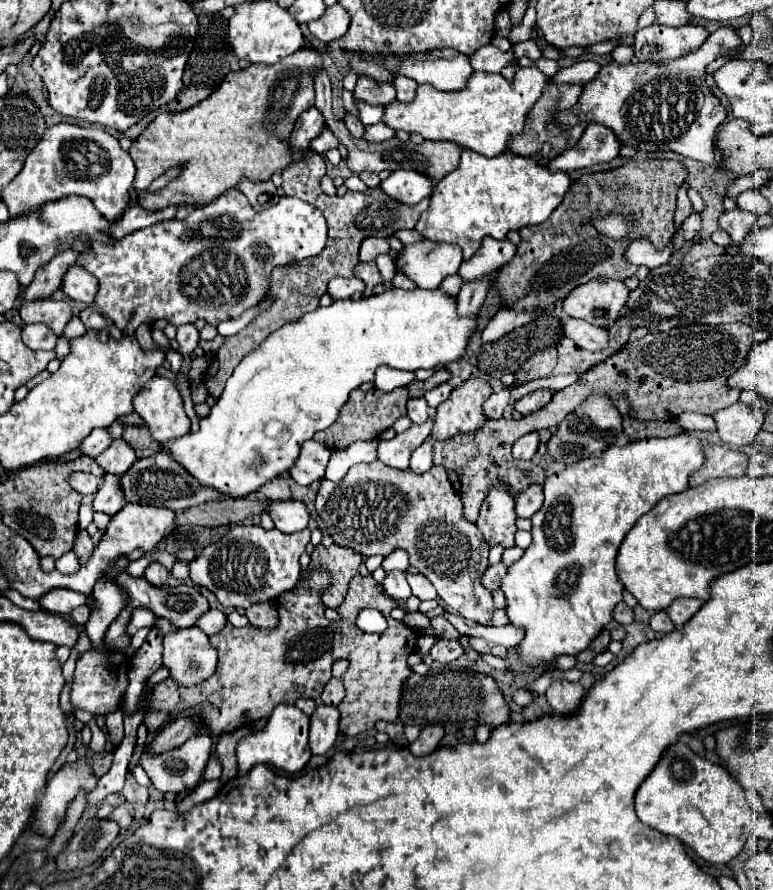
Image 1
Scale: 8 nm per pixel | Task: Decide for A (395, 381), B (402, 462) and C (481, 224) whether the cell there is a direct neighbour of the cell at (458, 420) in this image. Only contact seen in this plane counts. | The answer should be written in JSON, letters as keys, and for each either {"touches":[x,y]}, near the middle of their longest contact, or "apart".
{"A":"apart","B":{"touches":[432,426]},"C":"apart"}

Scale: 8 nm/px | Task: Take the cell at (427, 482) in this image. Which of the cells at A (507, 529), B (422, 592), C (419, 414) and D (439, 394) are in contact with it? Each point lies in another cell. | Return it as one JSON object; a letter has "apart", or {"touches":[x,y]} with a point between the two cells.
{"A":{"touches":[482,534]},"B":{"touches":[429,582]},"C":"apart","D":"apart"}

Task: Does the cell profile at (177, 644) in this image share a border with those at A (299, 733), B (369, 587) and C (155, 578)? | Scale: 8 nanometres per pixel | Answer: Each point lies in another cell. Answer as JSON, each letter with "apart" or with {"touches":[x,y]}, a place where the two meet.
{"A":"apart","B":{"touches":[204,680]},"C":"apart"}

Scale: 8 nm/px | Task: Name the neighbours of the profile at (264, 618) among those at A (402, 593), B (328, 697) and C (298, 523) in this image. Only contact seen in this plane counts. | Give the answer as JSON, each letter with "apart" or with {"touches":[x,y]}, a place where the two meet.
{"A":"apart","B":"apart","C":"apart"}

